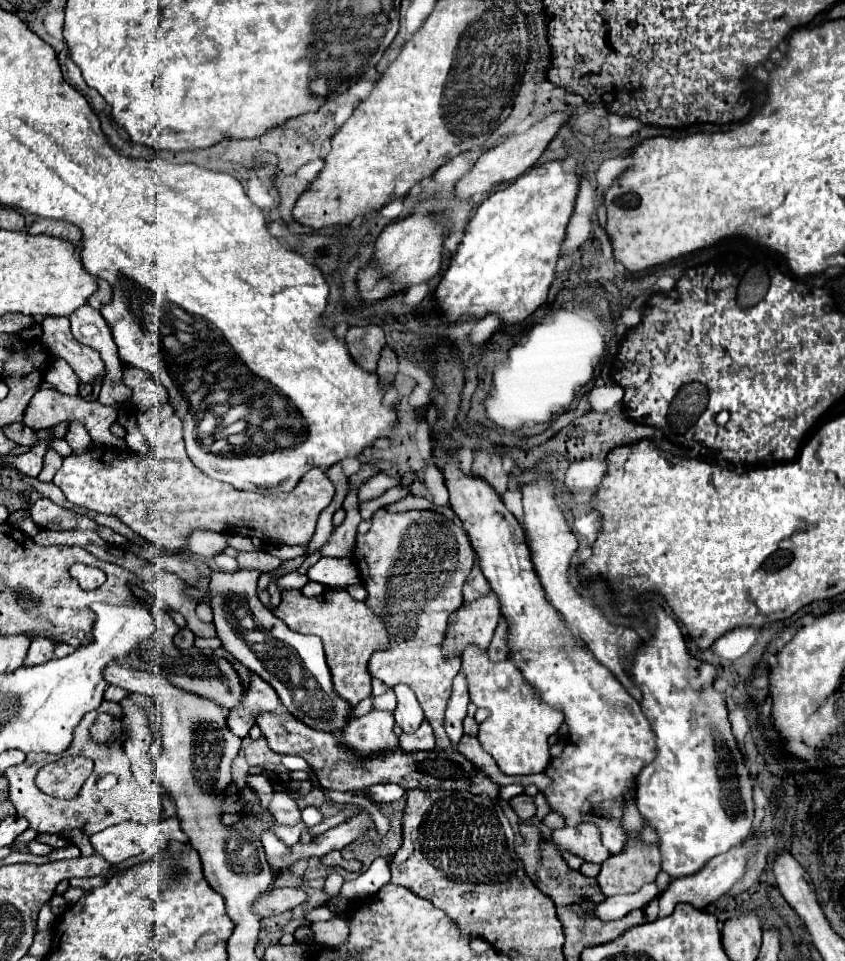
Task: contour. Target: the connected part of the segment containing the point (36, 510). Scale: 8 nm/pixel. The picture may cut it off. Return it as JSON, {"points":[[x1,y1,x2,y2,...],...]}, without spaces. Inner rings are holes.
{"points":[[41,498,33,504,31,518,41,530,97,530,95,520,65,510,49,498]]}

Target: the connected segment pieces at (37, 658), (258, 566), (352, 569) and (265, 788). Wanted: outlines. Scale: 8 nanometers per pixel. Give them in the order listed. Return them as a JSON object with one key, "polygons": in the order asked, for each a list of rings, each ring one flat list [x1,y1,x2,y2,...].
{"polygons":[[[41,636,35,638,29,646,25,664,37,666,37,664,43,664,43,662,51,660,53,658,53,648,55,648,55,642,51,638,41,638]],[[239,552,237,562,241,568,253,568,259,572,273,572,283,564,281,558,271,556,267,552]],[[321,558,307,570,307,578,327,586,349,586,359,582,359,570,351,558]],[[248,774,246,784,260,795,271,796,274,794,270,779,264,774]]]}

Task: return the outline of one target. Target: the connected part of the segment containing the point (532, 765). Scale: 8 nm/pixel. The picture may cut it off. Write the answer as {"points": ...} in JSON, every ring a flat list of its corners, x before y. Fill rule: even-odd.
{"points":[[475,644,467,646,461,658,461,672,469,680,471,702,489,710,489,718,479,724,477,734,483,750,495,758,505,774,527,776,543,772,551,760,547,738,559,730,565,716,539,698,537,690,523,678,513,660,493,662,489,654]]}

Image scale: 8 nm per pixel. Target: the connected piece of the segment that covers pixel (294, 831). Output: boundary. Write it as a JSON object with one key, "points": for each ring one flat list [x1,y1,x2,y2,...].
{"points":[[299,822,295,826,277,826,273,832,277,834,277,838,281,838,287,846,293,846,301,840,301,832,305,830,305,824]]}

